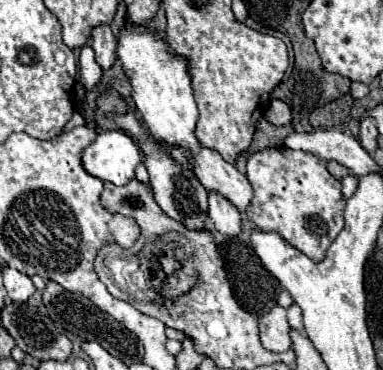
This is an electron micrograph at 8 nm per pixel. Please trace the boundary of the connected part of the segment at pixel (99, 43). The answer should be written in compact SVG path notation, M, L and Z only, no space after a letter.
M101 25L93 29L93 37L91 37L91 47L95 51L95 61L103 71L109 71L117 59L115 55L115 47L117 47L117 39L111 33L109 25Z

